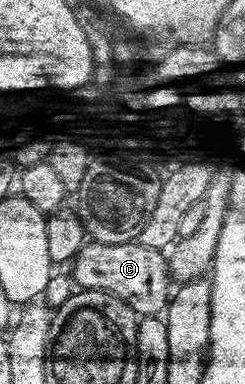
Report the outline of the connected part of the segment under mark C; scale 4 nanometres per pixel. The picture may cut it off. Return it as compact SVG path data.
M138 241L129 243L88 242L73 261L74 286L84 291L104 291L116 295L134 309L136 315L146 317L166 312L173 294L173 283L167 270L167 255L149 249Z

